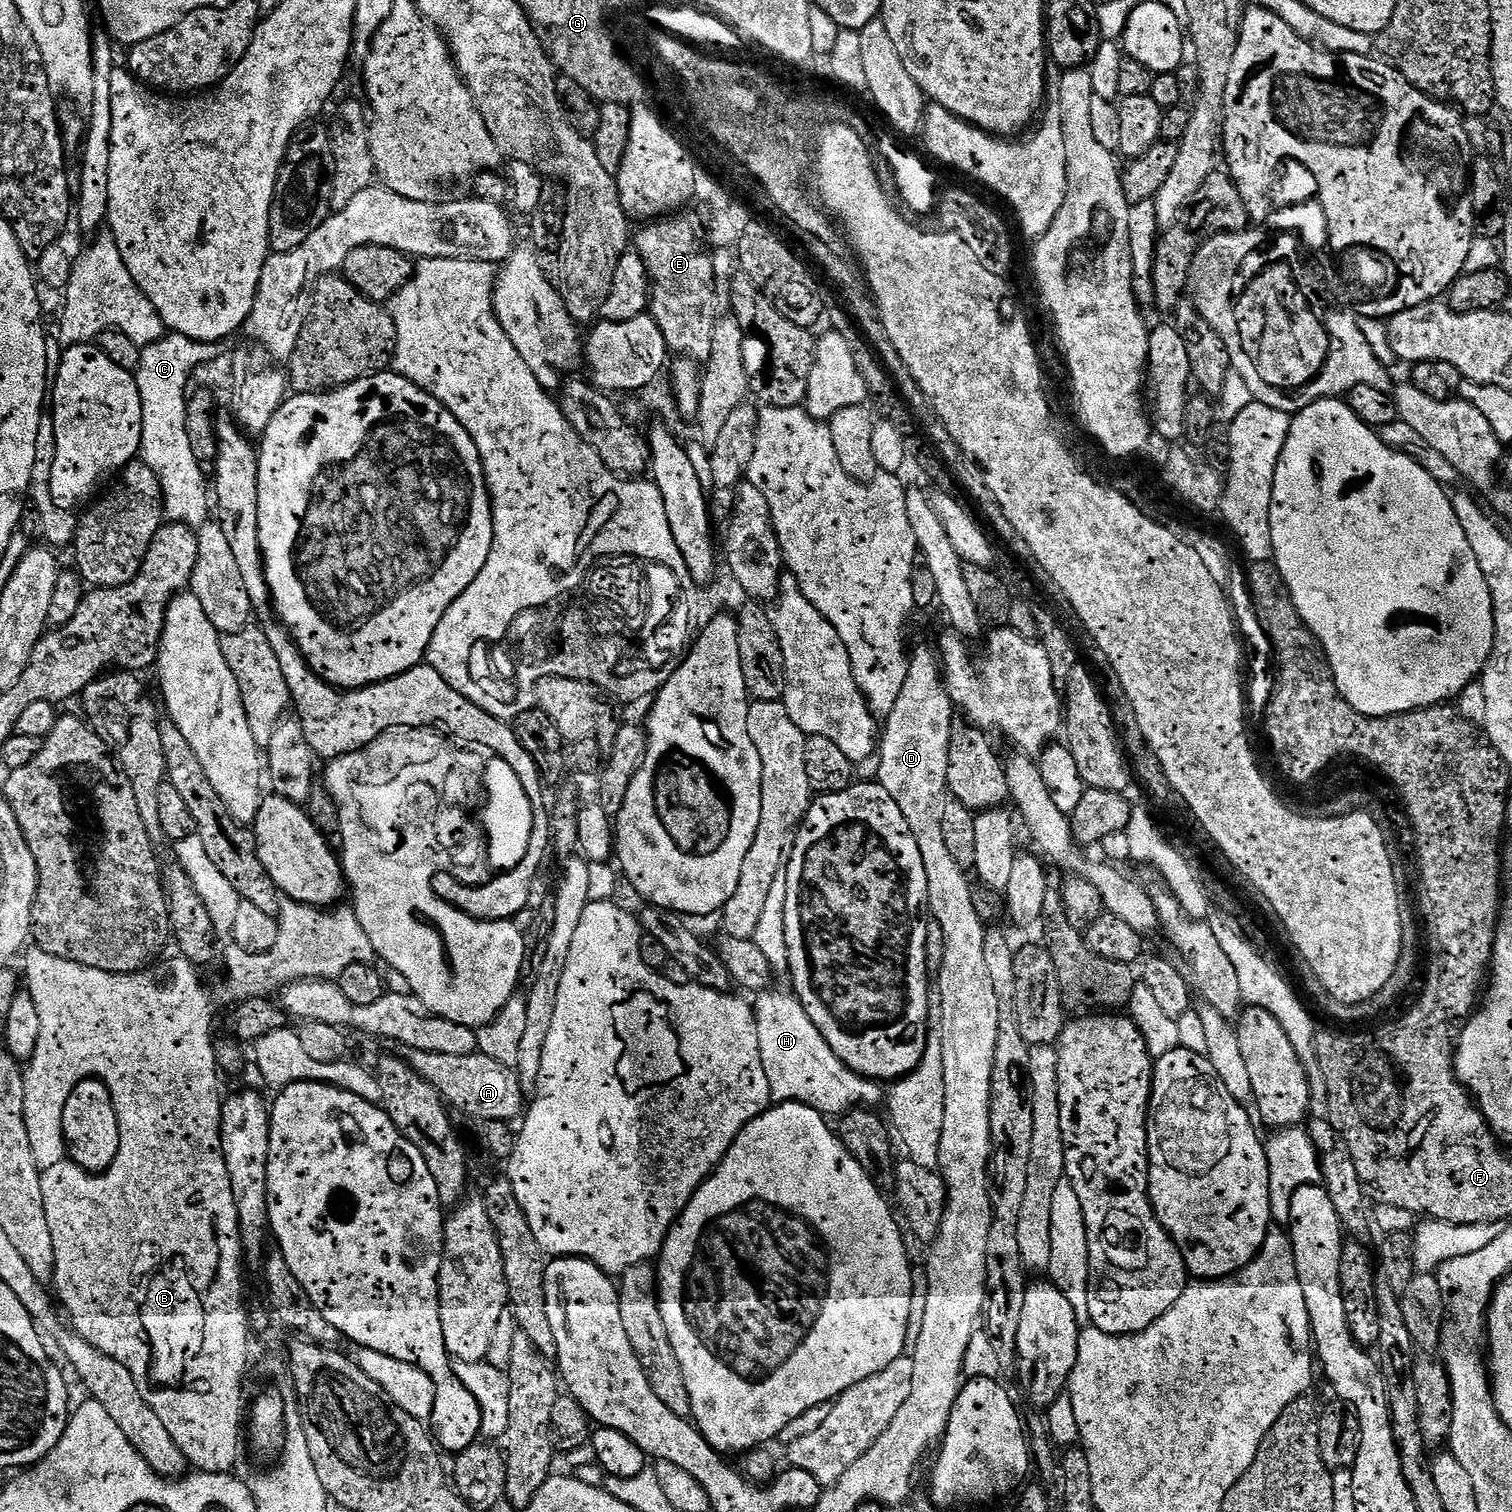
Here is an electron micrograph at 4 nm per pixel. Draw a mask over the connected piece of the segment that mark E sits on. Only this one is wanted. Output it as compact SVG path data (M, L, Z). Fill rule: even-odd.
M680 217L660 218L645 227L640 249L651 279L649 311L675 355L708 362L720 320L731 312L729 291L724 289L725 277L716 276L718 266L699 224Z

